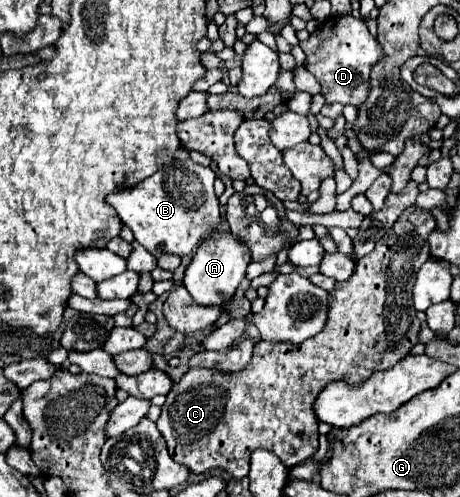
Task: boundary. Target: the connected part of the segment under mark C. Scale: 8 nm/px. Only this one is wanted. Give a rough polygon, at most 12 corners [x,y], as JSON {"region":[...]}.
{"region":[[402,212],[300,346],[192,368],[158,418],[170,456],[248,476],[256,448],[318,450],[328,382],[418,344],[428,236]]}

